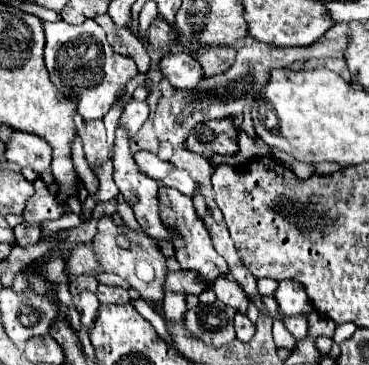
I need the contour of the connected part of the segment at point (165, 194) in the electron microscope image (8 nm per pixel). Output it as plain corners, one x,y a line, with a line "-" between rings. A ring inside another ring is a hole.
159,185
159,213
163,213
163,221
167,221
167,225
171,225
171,229
175,229
177,237
175,237
175,257
181,263
181,267
185,269
195,269
201,273
201,277
205,277
207,281
215,279
219,273
223,273
227,269
225,259
215,251
213,243
211,243
211,235
205,229
203,221
199,219
191,197
179,193
177,189
167,189
165,185

